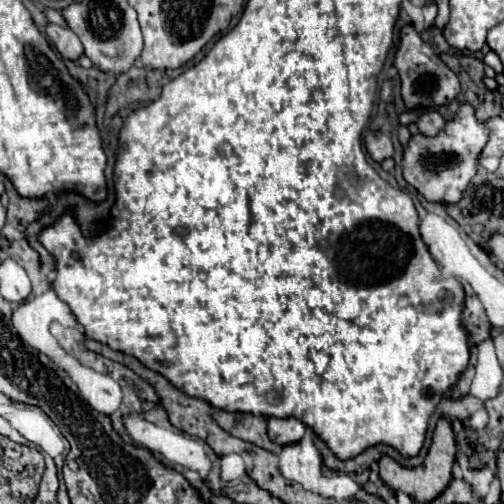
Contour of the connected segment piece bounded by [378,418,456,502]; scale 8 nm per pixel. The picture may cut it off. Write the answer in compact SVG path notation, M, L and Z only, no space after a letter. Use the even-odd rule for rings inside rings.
M442 418L438 424L436 424L436 430L434 430L434 440L432 440L432 446L430 446L430 452L424 460L422 466L410 470L410 468L404 468L400 466L398 462L394 462L392 458L384 456L378 466L380 466L380 478L382 482L394 490L394 492L404 492L408 494L412 500L418 500L418 502L432 502L432 498L438 498L442 492L444 492L444 486L448 486L448 482L452 480L452 464L454 464L454 458L456 458L456 440L454 440L454 432L452 432L452 426L446 418Z

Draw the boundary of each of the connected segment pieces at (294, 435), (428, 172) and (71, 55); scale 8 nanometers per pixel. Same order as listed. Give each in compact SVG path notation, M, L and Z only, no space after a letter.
M268 418L268 438L280 446L302 440L306 426L296 418Z
M464 104L456 118L444 126L444 130L434 136L412 136L410 144L404 148L402 172L410 186L414 186L430 202L458 202L462 192L476 174L476 160L488 142L488 128L476 120L474 108Z
M48 24L46 32L48 32L50 40L54 42L54 46L58 48L58 52L66 60L78 60L84 54L84 46L82 46L80 38L70 28L62 28L62 26Z

